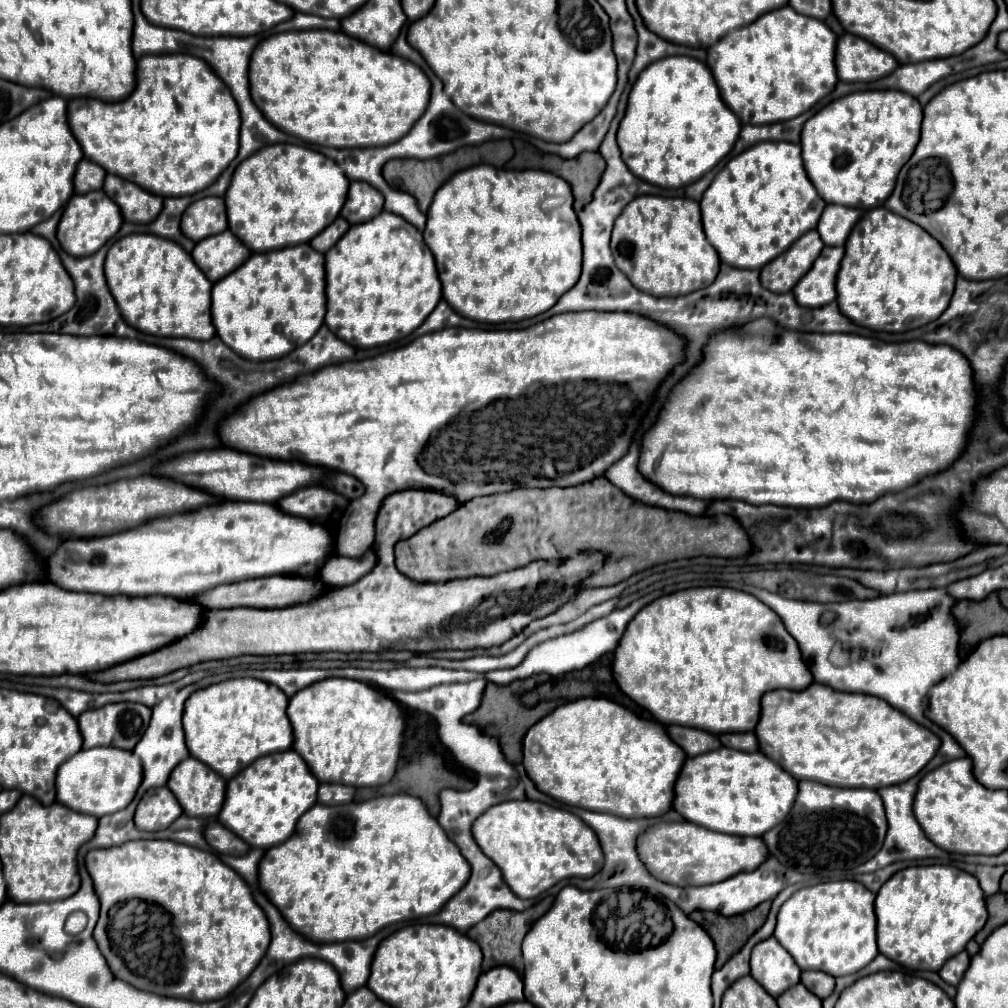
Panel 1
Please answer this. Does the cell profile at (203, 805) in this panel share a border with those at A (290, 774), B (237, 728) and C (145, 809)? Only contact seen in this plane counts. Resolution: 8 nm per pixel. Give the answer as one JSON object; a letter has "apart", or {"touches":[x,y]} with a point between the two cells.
{"A":{"touches":[224,798]},"B":{"touches":[209,767]},"C":{"touches":[175,797]}}

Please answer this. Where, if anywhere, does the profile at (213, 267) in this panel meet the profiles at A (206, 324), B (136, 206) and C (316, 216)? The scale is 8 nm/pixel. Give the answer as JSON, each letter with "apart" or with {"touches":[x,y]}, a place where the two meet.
{"A":{"touches":[200,269]},"B":"apart","C":{"touches":[240,240]}}

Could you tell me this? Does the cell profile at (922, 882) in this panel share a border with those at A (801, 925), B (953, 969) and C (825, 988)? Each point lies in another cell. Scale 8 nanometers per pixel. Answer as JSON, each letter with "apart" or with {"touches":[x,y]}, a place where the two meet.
{"A":{"touches":[876,923]},"B":{"touches":[949,958]},"C":"apart"}

